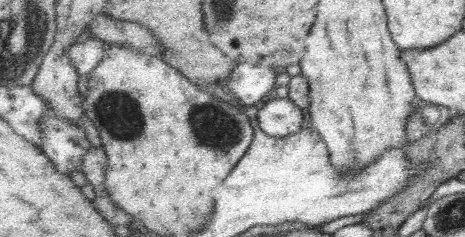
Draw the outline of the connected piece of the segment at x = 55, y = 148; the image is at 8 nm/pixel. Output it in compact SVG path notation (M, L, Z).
M54 115L46 116L42 121L45 131L43 152L50 157L67 176L72 171L82 171L86 154L94 150L92 141L83 125L72 122L71 119Z

